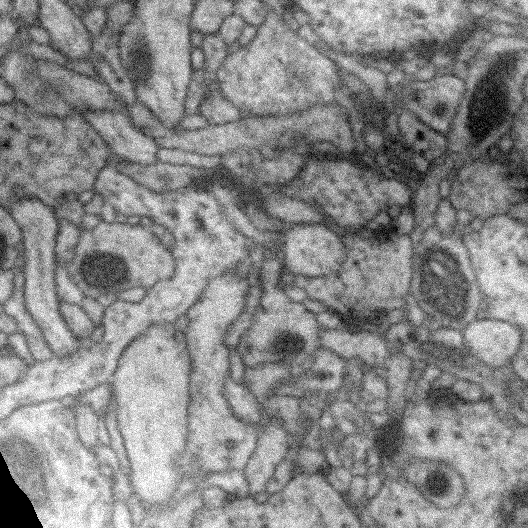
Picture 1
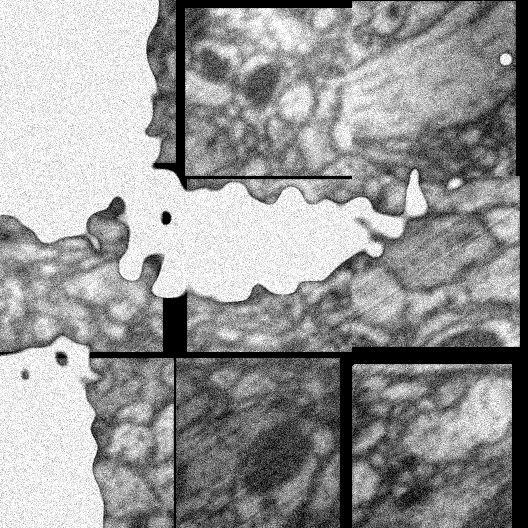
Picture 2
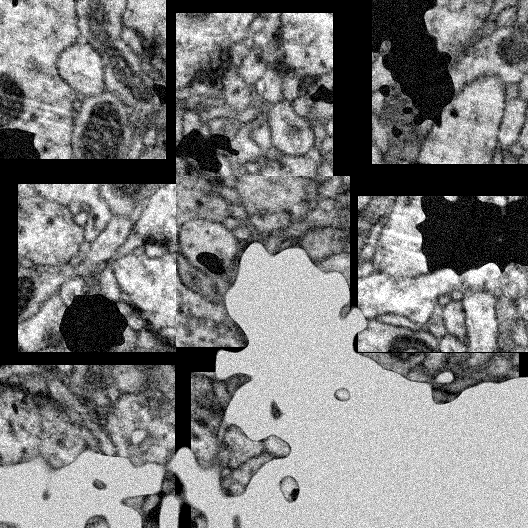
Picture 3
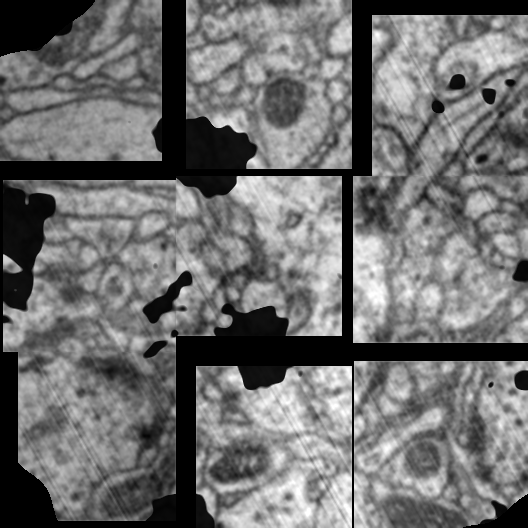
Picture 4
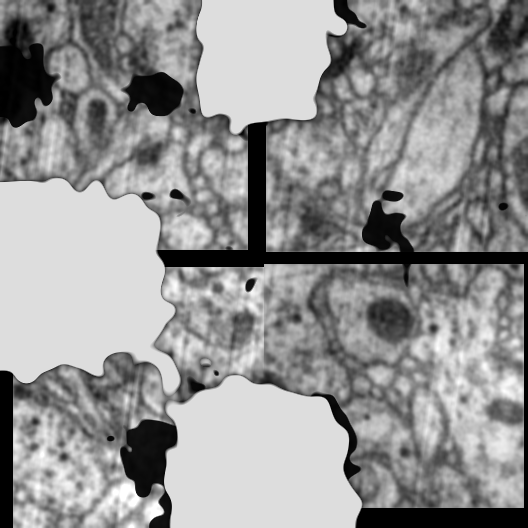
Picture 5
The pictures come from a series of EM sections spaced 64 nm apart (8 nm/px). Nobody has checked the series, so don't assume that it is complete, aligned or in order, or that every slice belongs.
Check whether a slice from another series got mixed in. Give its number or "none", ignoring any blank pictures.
2

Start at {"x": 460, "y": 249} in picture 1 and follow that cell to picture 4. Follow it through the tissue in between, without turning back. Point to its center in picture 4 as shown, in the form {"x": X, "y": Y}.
{"x": 253, "y": 460}

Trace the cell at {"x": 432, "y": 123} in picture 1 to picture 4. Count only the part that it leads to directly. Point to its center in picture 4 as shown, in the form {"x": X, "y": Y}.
{"x": 422, "y": 465}

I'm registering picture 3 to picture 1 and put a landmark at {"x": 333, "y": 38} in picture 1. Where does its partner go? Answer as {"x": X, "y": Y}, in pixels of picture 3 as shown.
{"x": 94, "y": 442}

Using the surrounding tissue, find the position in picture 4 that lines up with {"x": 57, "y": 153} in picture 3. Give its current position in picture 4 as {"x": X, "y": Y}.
{"x": 282, "y": 494}

